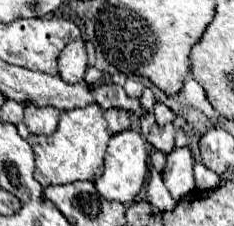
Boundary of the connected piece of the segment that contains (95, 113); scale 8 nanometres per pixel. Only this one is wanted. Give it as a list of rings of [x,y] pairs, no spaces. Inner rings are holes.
[[[98,105],[62,111],[58,129],[50,137],[28,137],[36,161],[36,181],[42,187],[66,185],[74,181],[96,181],[104,169],[104,153],[110,135],[112,133],[108,131],[108,123],[104,123],[104,115]]]

